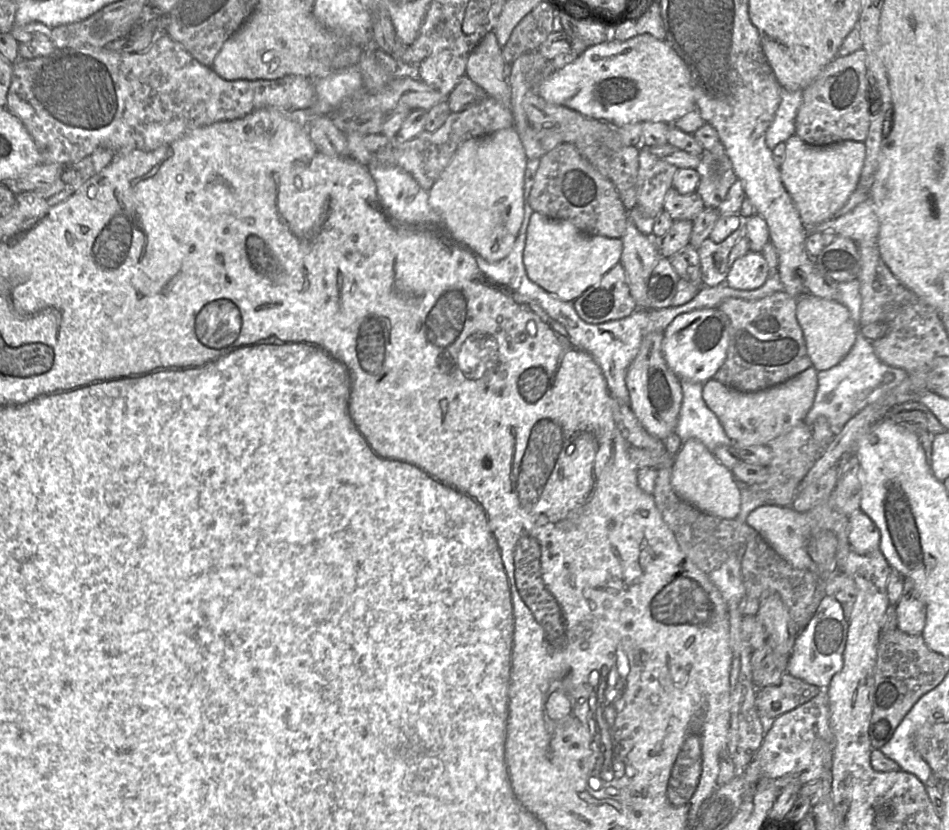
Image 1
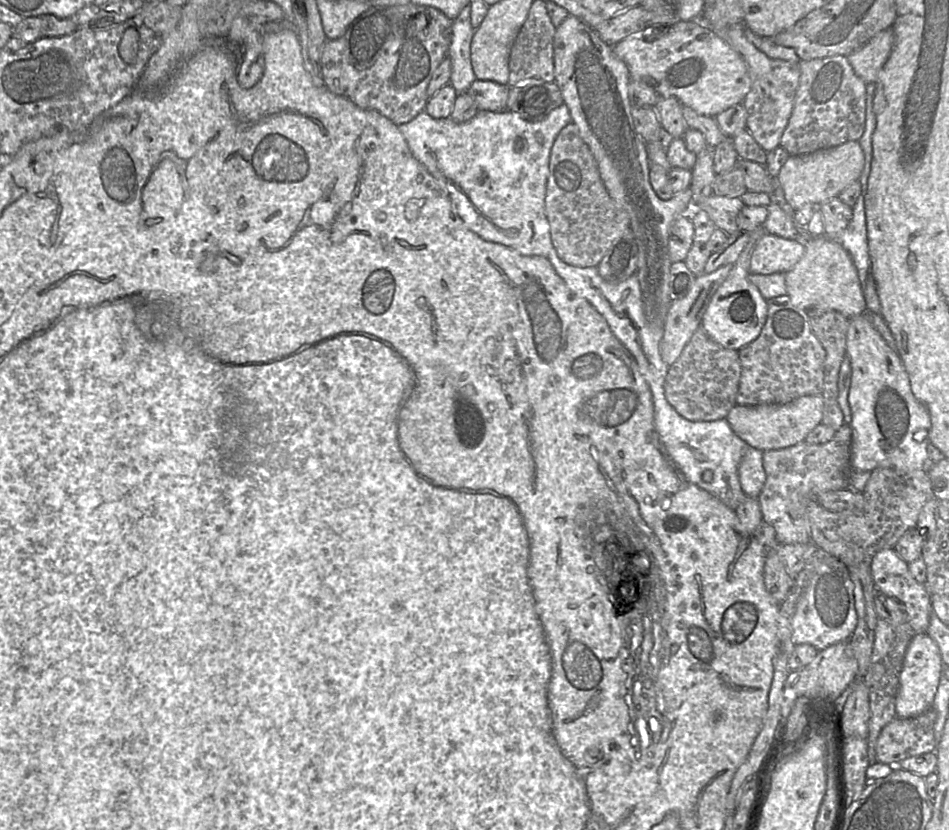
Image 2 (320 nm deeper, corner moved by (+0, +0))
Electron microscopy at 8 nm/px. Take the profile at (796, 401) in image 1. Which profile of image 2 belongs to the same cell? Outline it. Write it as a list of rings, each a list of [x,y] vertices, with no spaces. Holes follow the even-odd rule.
[[[822,394],[798,397],[784,404],[734,405],[725,419],[733,432],[747,445],[760,451],[782,449],[804,440],[805,436],[821,422]]]

